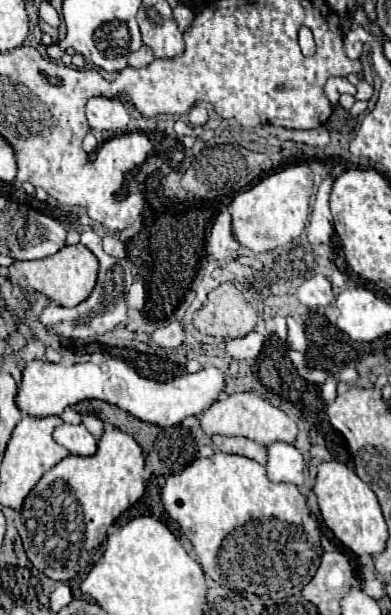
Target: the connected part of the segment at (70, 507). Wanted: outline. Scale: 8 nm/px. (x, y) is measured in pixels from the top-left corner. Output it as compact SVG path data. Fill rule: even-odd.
M106 426L102 438L98 440L98 450L92 456L76 456L70 454L64 460L60 460L54 468L50 468L38 484L32 488L32 492L24 500L24 510L20 510L20 518L16 520L16 528L20 532L20 538L24 542L24 550L30 558L30 562L48 574L52 580L70 580L74 578L80 568L84 568L98 548L98 544L106 538L106 530L112 526L112 522L136 500L142 498L146 490L144 482L144 452L138 446L138 442L114 428Z

